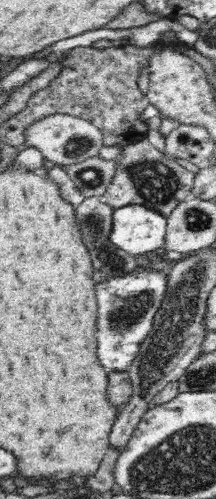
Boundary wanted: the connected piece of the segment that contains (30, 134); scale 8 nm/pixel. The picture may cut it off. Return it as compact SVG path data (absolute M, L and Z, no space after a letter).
M54 114L38 120L29 127L25 133L24 147L36 147L51 166L66 166L72 163L82 163L88 157L98 155L98 151L105 145L101 129L87 119L68 114Z

